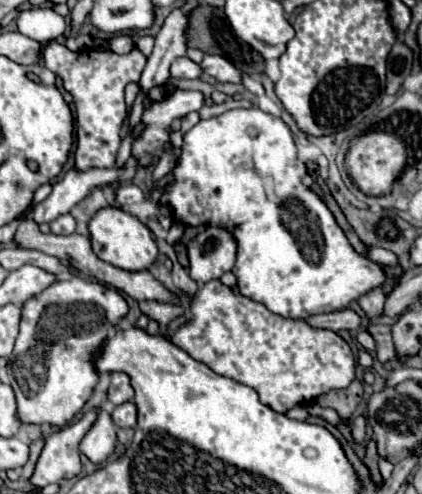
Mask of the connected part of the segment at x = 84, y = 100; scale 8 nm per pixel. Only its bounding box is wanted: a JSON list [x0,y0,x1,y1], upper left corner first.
[43,40,147,170]

